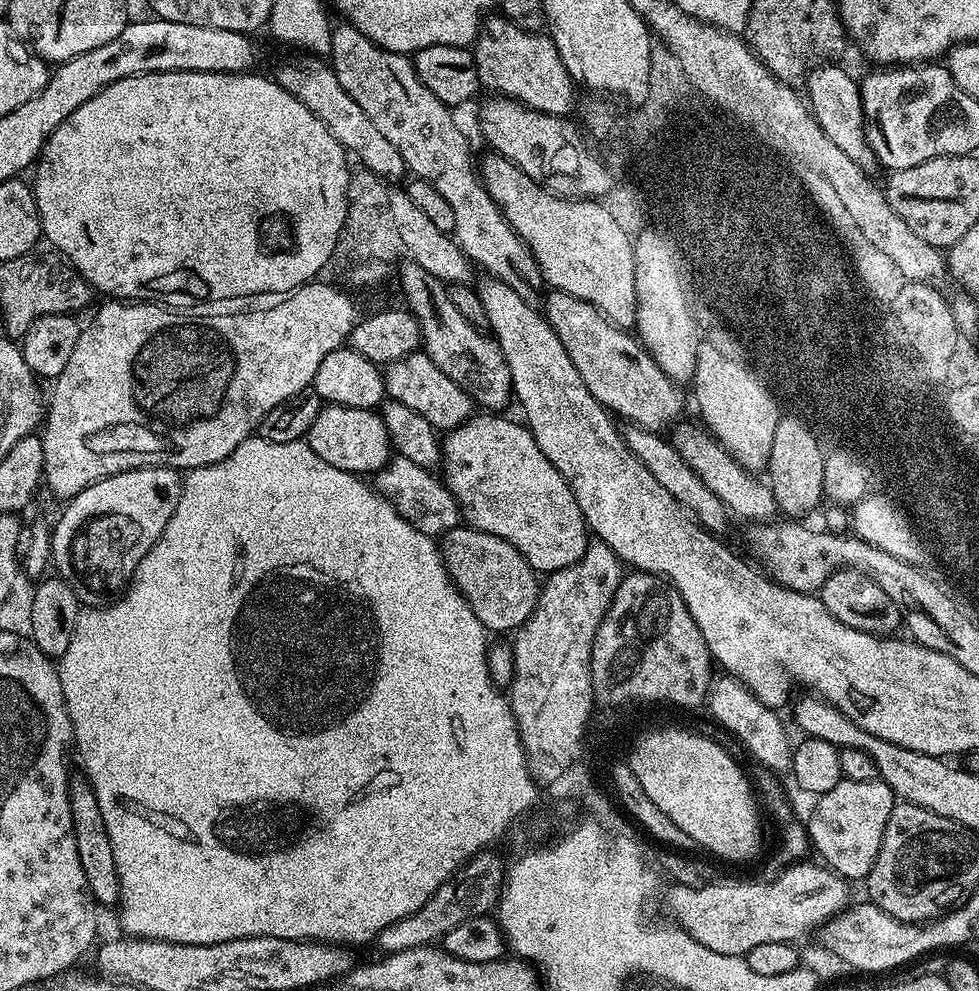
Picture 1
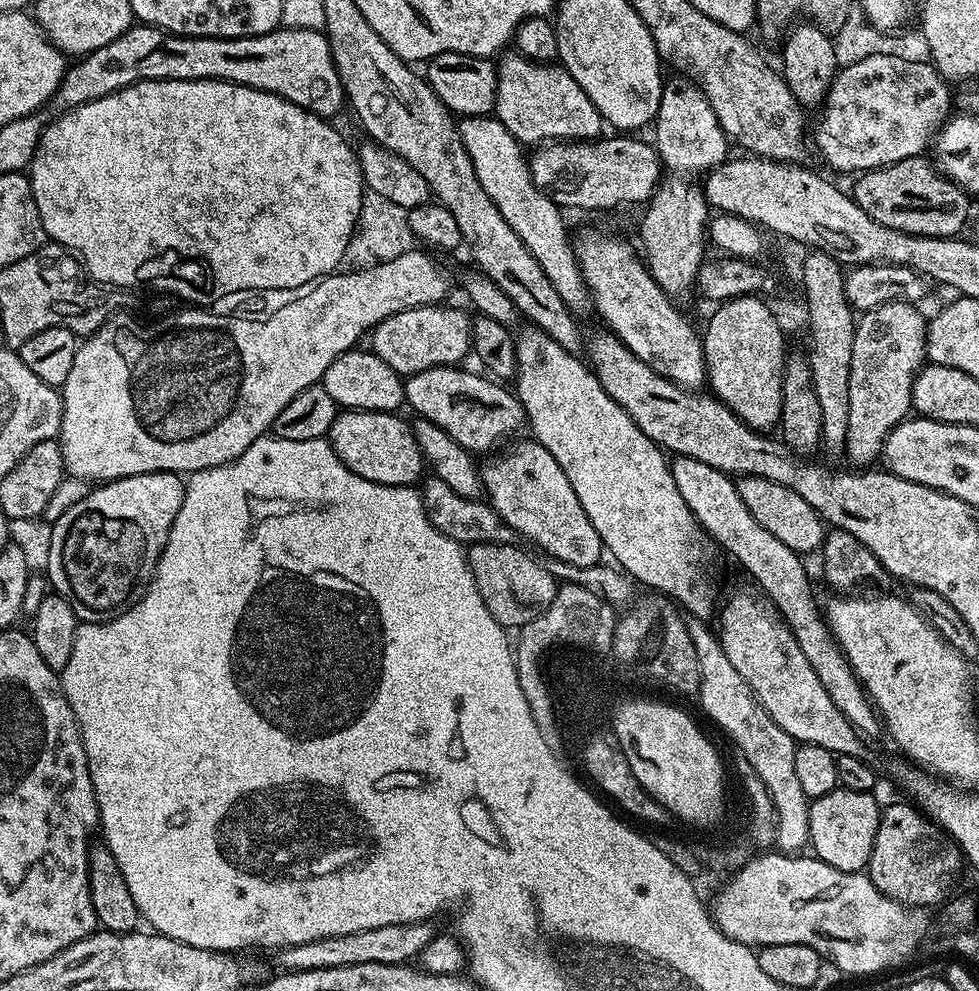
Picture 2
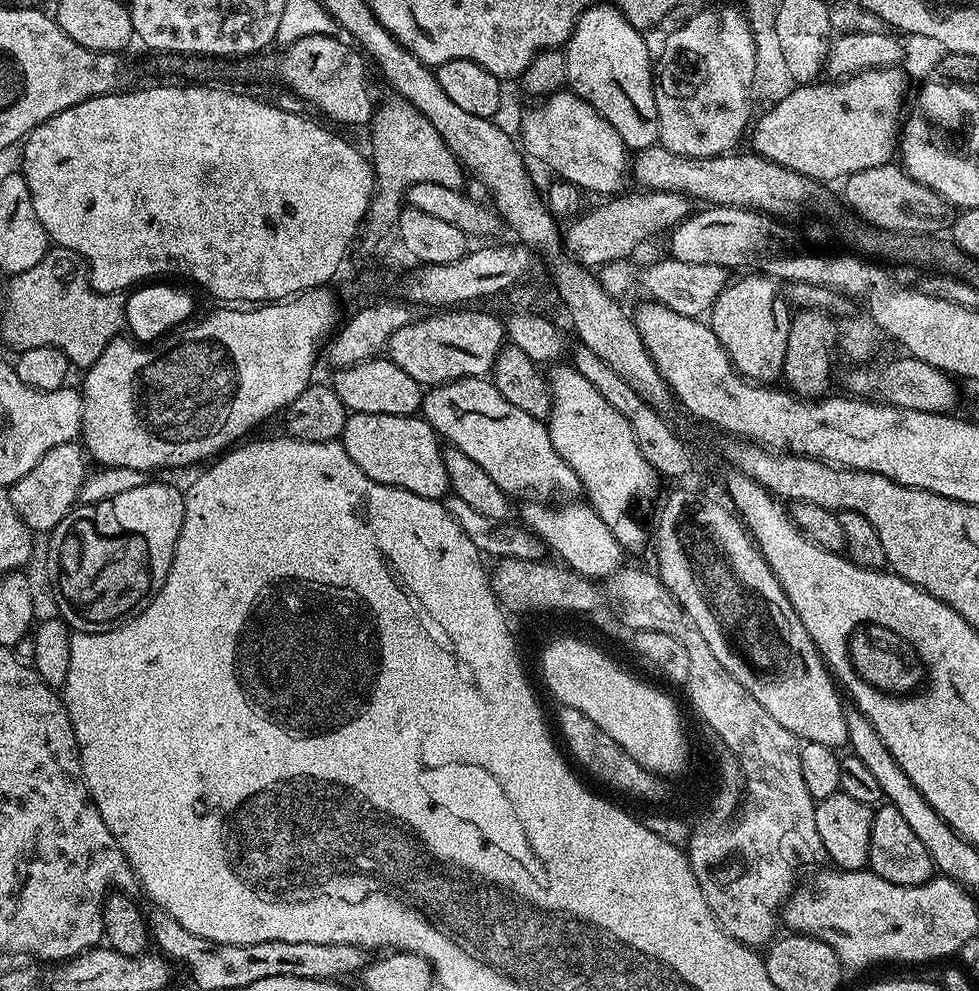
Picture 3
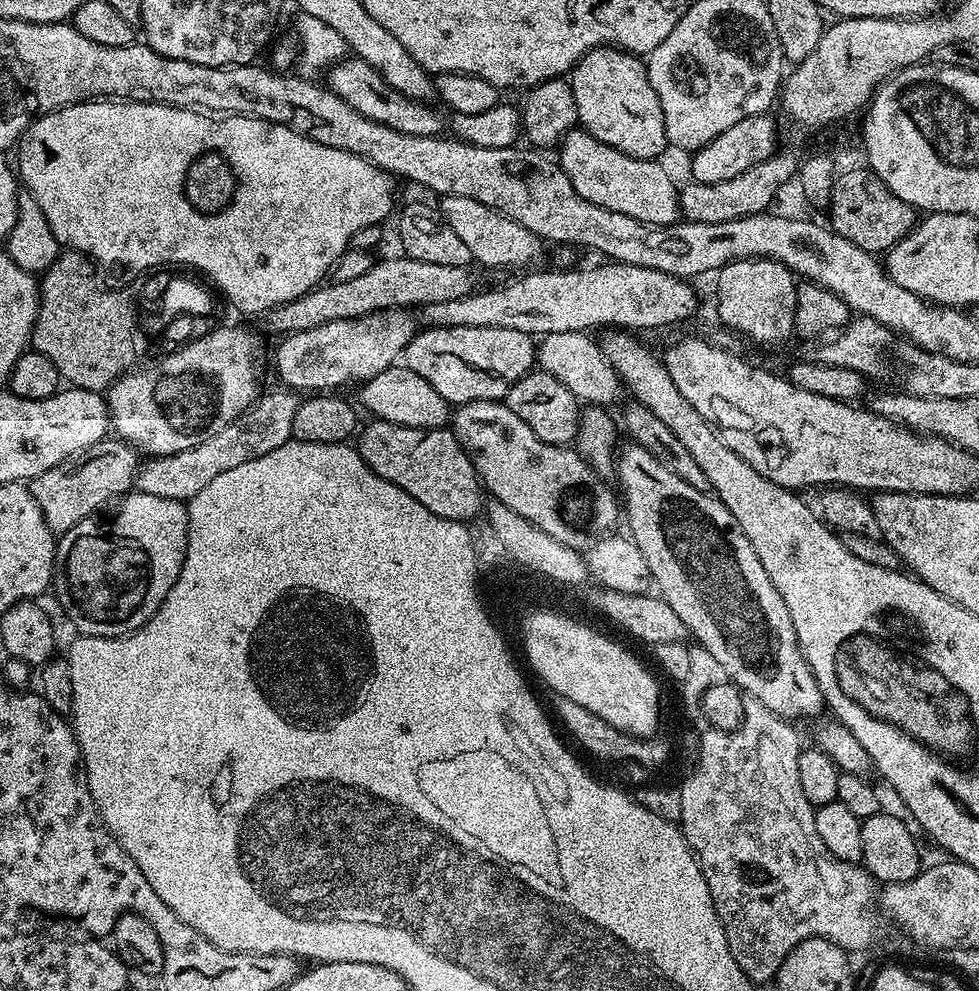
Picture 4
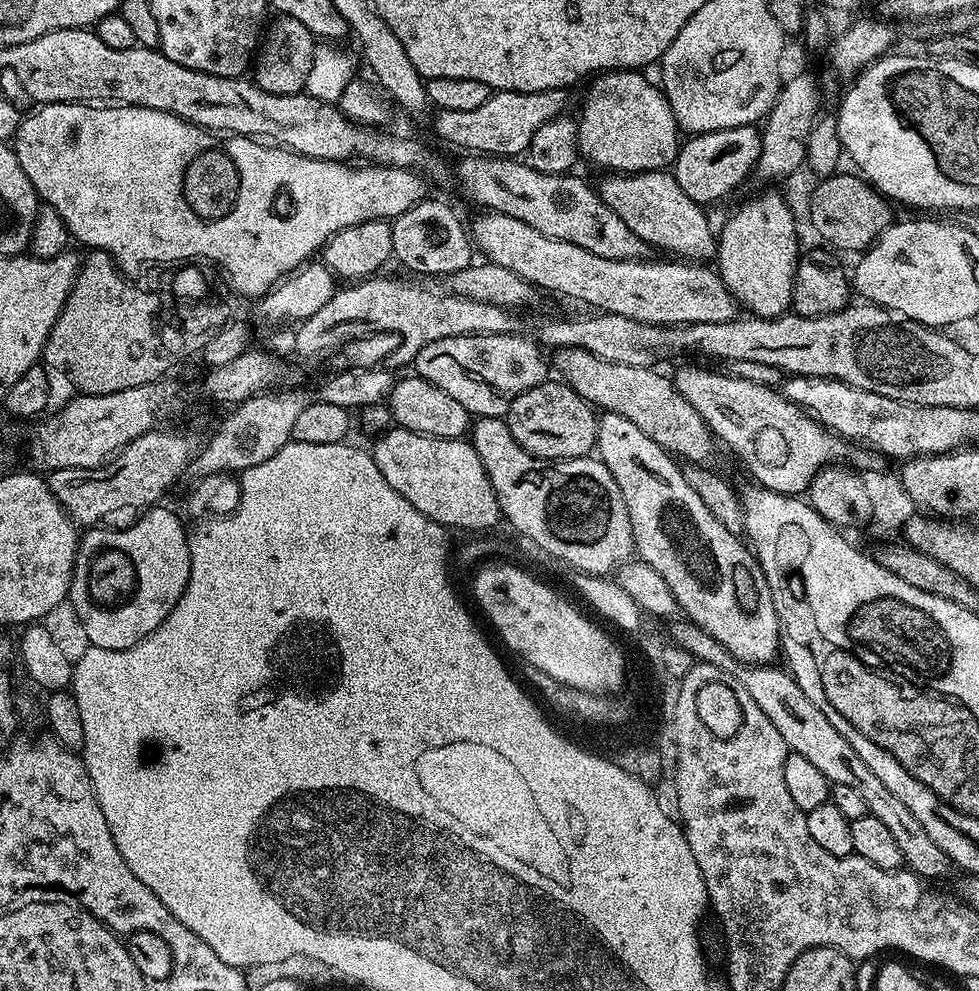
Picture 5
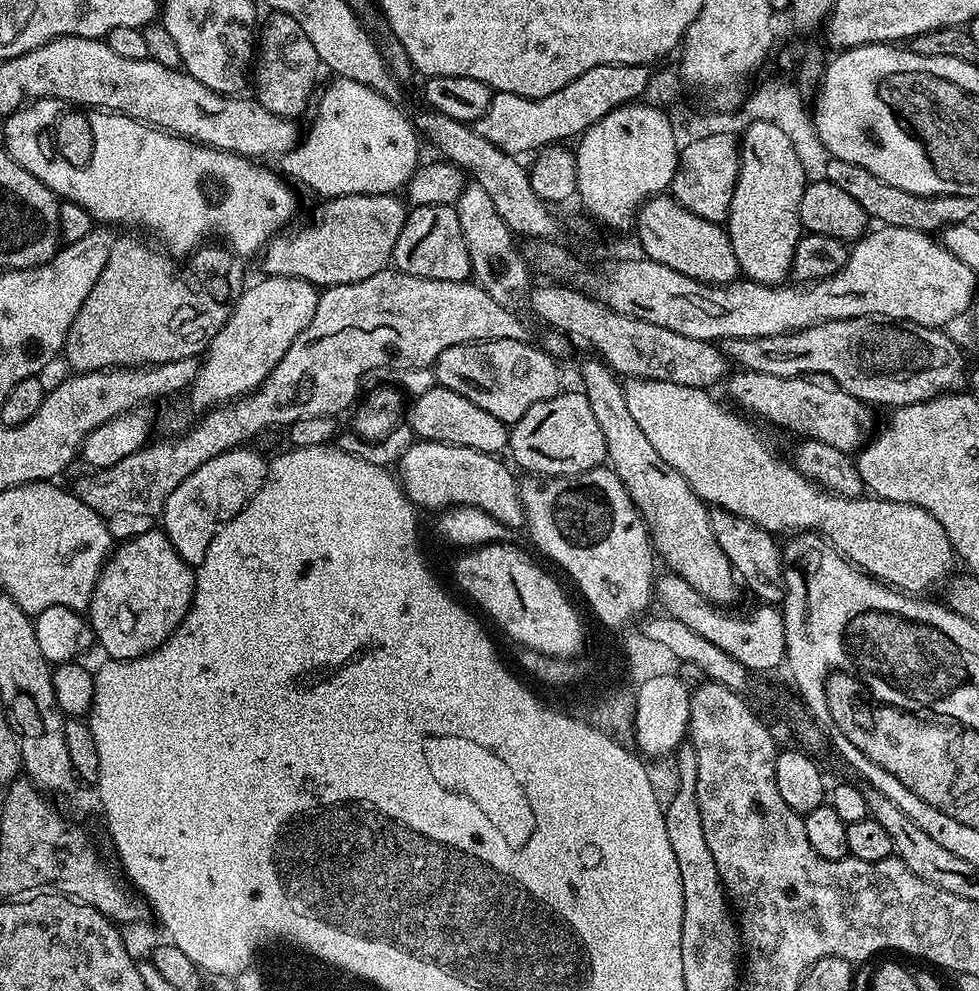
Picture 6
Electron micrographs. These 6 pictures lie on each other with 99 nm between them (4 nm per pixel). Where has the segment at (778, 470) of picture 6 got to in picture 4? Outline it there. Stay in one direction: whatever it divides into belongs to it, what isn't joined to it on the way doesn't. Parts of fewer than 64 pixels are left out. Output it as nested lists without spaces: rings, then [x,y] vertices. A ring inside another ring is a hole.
[[[588,332],[546,334],[539,341],[535,363],[539,371],[549,372],[551,376],[558,378],[562,386],[576,395],[577,401],[590,406],[612,406],[620,392],[622,394],[622,383],[599,343],[595,339],[592,341],[590,337]]]

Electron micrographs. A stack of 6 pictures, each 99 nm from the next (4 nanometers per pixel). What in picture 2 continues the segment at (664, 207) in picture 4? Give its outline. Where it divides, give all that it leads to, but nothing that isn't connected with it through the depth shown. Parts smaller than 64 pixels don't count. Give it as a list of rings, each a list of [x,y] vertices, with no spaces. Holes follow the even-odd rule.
[[[505,55],[496,64],[494,115],[521,145],[592,142],[601,135],[600,111],[594,106],[594,102],[590,102],[590,98],[586,98],[586,90],[582,90],[582,86],[574,82],[572,75],[563,66],[537,64],[535,60],[527,60],[522,55],[511,55]]]

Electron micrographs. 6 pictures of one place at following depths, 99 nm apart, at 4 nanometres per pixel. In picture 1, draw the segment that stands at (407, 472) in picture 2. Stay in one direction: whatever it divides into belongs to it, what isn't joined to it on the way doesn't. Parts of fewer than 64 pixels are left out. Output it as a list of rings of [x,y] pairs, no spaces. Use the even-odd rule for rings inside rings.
[[[324,404],[314,426],[310,426],[306,442],[322,462],[338,466],[338,470],[357,474],[375,474],[387,465],[393,451],[392,439],[384,425],[383,415],[371,408],[351,408],[341,404]]]

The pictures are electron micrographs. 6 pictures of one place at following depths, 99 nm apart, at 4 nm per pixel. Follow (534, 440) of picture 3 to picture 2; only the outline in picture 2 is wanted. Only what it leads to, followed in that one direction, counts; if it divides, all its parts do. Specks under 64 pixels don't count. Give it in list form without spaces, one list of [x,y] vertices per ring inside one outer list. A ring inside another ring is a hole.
[[[460,366],[431,368],[407,377],[404,380],[407,407],[412,407],[417,417],[434,422],[434,426],[442,426],[442,430],[467,452],[491,453],[503,436],[515,437],[519,433],[516,431],[525,427],[524,408],[509,389],[508,392],[504,389],[507,387],[503,383],[479,371],[463,372],[462,369]]]

